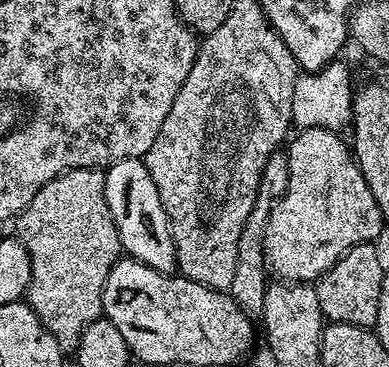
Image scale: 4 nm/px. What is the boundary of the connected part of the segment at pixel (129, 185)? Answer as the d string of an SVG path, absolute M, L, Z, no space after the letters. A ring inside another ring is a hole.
M132 157L116 161L104 170L104 175L107 207L119 231L122 250L132 260L141 261L160 273L172 274L177 269L173 232L167 211L163 211L163 199L159 199L159 191L155 191L155 179L151 179L144 160Z

